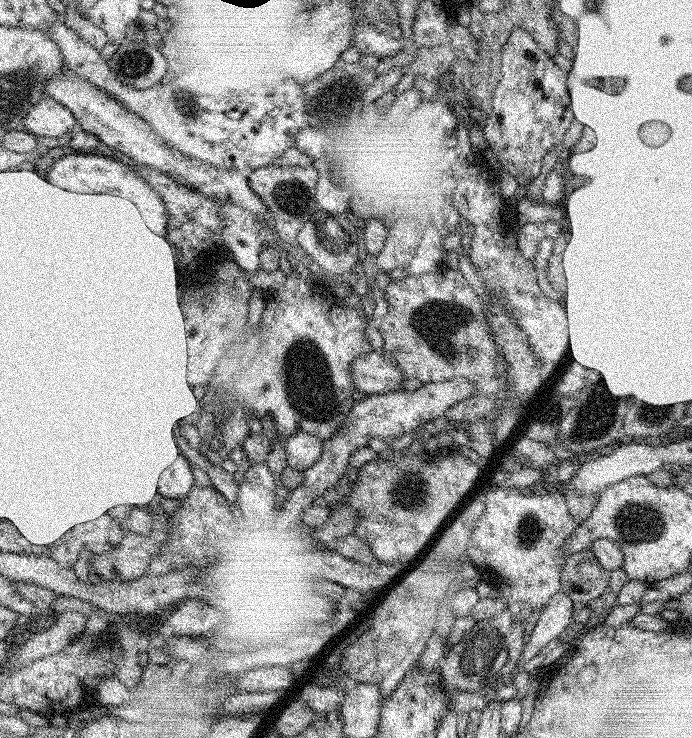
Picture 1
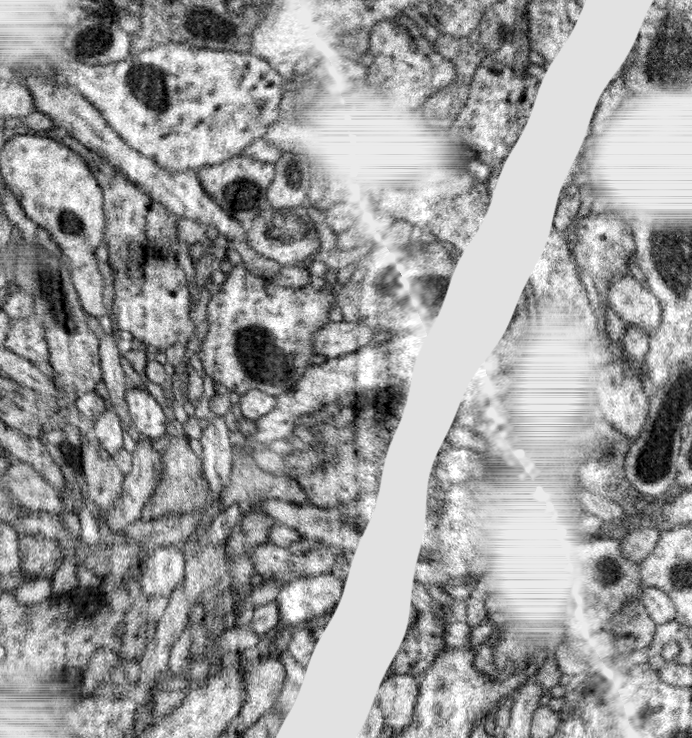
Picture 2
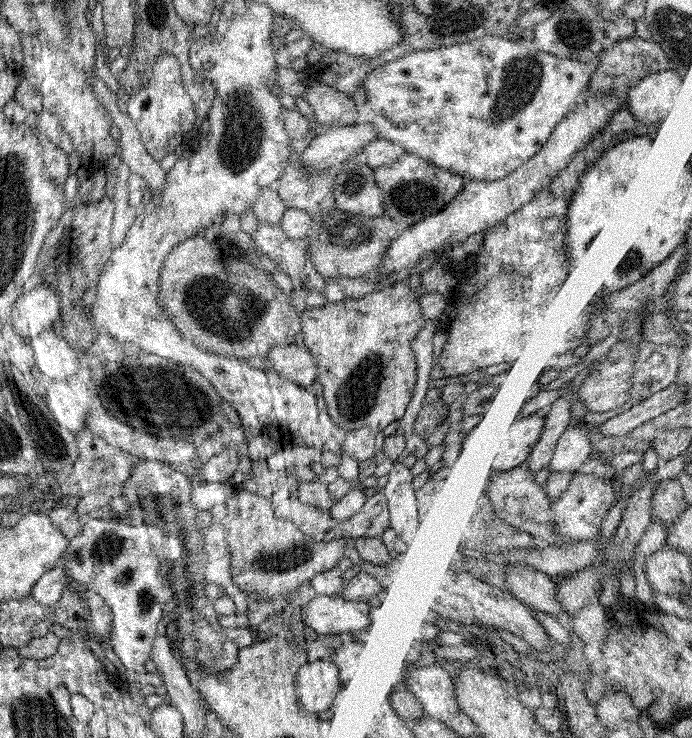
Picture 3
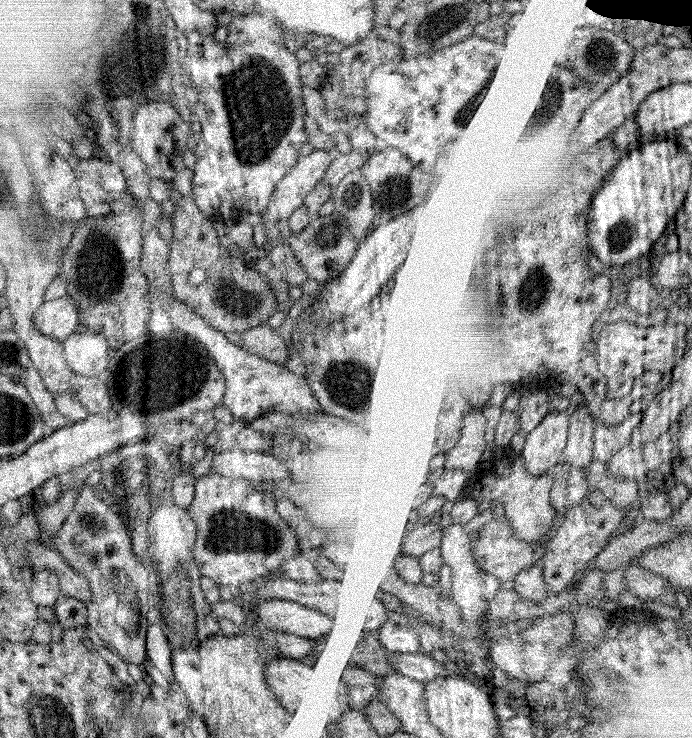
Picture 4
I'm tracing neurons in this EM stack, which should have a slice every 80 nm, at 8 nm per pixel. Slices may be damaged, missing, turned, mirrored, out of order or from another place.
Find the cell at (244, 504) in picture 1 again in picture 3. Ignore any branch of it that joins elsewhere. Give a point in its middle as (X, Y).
(403, 509)

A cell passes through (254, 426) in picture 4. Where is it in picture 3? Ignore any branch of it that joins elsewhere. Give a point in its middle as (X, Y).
(360, 445)

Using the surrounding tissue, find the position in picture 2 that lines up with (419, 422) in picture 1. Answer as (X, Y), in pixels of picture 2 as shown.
(372, 384)

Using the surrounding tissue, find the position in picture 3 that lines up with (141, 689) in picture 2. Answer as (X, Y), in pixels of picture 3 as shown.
(583, 709)

